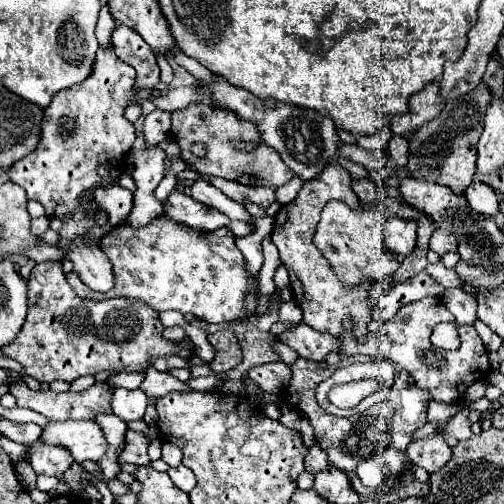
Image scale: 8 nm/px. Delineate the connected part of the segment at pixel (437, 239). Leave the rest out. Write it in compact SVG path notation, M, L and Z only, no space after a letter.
M436 229L432 233L432 239L430 239L430 251L438 253L438 255L444 255L444 253L450 253L450 251L456 251L458 249L458 239L442 229Z

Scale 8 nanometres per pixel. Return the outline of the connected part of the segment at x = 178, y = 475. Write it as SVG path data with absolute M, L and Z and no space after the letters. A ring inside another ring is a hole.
M178 465L178 467L168 469L168 475L174 481L174 485L180 487L182 491L186 491L186 493L190 493L196 487L196 483L198 483L196 481L196 475L188 467L184 467L184 465Z

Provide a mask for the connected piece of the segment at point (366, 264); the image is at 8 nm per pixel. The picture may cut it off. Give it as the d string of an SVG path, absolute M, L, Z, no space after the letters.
M328 201L322 209L322 217L314 235L316 247L322 251L322 255L332 263L338 277L344 281L344 285L356 285L368 277L372 279L386 279L396 273L398 261L390 251L378 251L376 243L370 241L370 229L378 225L386 213L382 211L368 211L368 209L350 209L348 205L340 201Z

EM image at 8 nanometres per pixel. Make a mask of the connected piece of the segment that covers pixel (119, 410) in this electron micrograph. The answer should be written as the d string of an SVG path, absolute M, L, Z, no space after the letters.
M116 389L112 397L112 411L124 419L124 421L134 421L142 419L144 411L148 405L148 397L142 389Z

